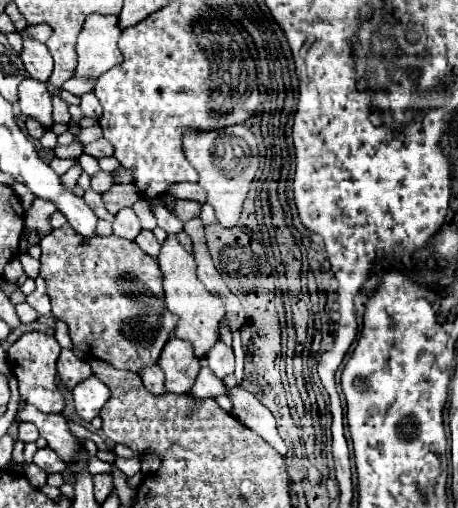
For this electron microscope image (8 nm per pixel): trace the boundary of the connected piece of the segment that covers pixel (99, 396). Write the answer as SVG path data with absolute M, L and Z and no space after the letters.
M93 375L79 381L71 393L73 393L75 409L77 409L79 417L85 421L91 421L93 417L97 417L99 409L105 405L105 401L109 397L109 389L101 381L97 381L97 377L93 377Z

